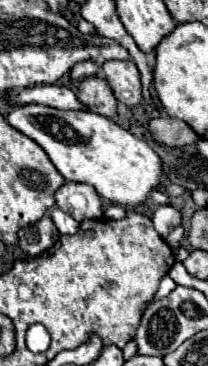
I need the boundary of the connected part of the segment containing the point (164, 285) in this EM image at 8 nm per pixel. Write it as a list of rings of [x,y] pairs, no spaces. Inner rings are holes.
[[[166,275],[166,277],[162,279],[162,283],[158,285],[158,291],[154,293],[154,297],[152,297],[152,301],[158,301],[158,299],[162,299],[162,297],[166,297],[166,295],[168,295],[168,293],[170,293],[170,291],[172,291],[174,287],[176,287],[176,283],[174,283],[174,281],[172,281],[172,279],[170,279],[170,277]]]

